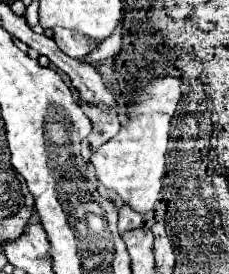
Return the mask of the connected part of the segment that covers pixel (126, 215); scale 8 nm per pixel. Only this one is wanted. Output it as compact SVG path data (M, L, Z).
M124 205L120 209L120 221L118 221L118 229L120 233L130 231L130 229L138 229L142 225L142 215L136 213L130 205Z

